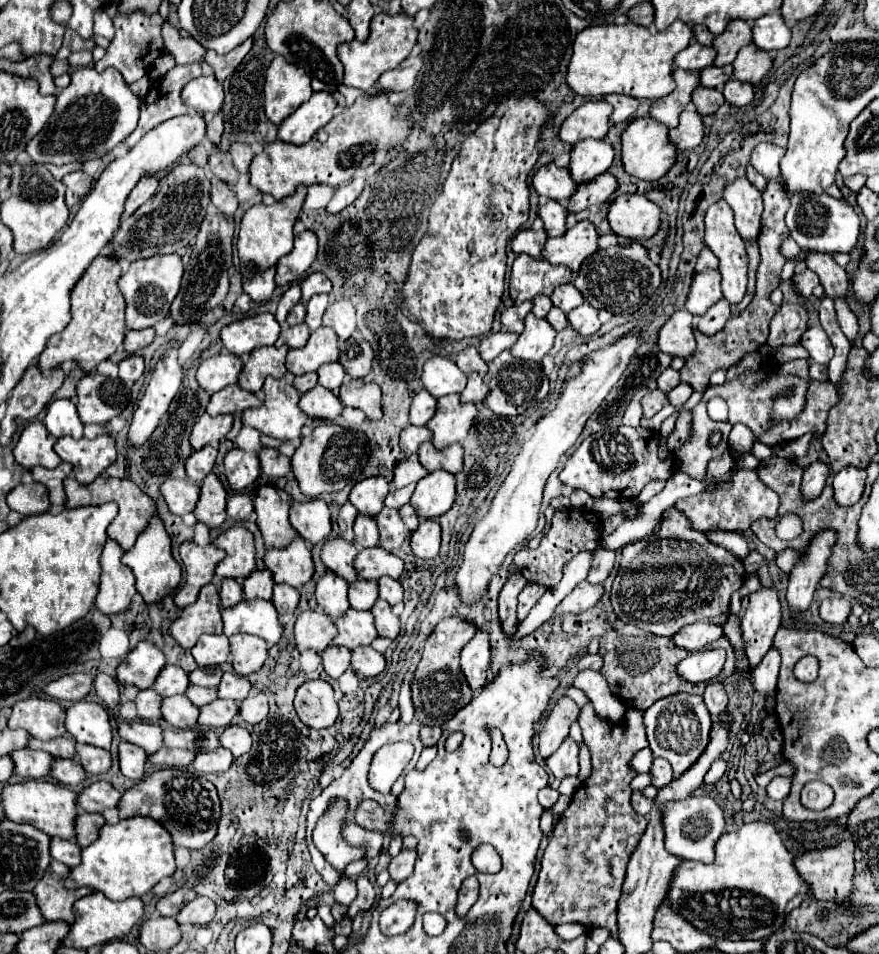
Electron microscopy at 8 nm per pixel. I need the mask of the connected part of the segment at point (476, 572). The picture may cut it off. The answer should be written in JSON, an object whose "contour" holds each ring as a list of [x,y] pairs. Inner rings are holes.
{"contour":[[[630,333],[622,339],[618,339],[616,343],[590,353],[584,361],[580,375],[574,377],[572,381],[568,381],[568,385],[564,387],[554,411],[544,415],[536,423],[532,437],[522,445],[508,477],[504,479],[496,497],[492,499],[490,511],[474,527],[470,539],[466,541],[464,561],[456,575],[456,585],[460,587],[460,597],[466,603],[474,603],[476,599],[480,599],[486,593],[486,587],[492,579],[490,567],[500,567],[504,557],[508,555],[508,551],[518,547],[536,529],[546,479],[558,467],[560,457],[576,443],[588,417],[600,407],[604,397],[618,383],[622,369],[626,369],[626,363],[630,363],[636,349],[638,349],[638,337]],[[566,433],[568,433],[568,439],[566,439]]]}

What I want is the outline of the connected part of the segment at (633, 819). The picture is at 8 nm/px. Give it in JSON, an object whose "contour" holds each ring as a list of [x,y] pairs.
{"contour":[[[586,703],[580,709],[578,723],[582,727],[584,743],[590,747],[590,753],[592,753],[592,773],[580,785],[578,793],[572,797],[572,803],[562,813],[560,823],[552,833],[552,839],[542,857],[540,877],[532,893],[532,907],[538,909],[540,915],[550,919],[550,923],[554,925],[576,921],[576,923],[582,923],[586,929],[606,927],[616,937],[618,933],[616,931],[618,929],[616,927],[616,903],[620,899],[626,865],[648,825],[646,817],[634,813],[630,805],[630,795],[632,795],[630,781],[634,779],[634,773],[630,773],[628,761],[636,751],[648,747],[648,739],[646,739],[646,729],[642,727],[642,711],[638,709],[628,709],[620,723],[608,723],[594,713],[592,703]]]}

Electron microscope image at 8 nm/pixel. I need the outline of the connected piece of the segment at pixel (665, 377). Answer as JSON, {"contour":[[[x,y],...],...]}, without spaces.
{"contour":[[[666,369],[666,371],[658,377],[658,389],[664,391],[664,393],[672,391],[678,383],[680,383],[680,373],[674,371],[674,369]]]}

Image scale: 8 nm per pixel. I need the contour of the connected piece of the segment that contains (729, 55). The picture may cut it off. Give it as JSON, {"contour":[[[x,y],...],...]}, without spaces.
{"contour":[[[734,19],[728,23],[726,31],[714,37],[712,47],[716,49],[716,59],[714,63],[718,67],[732,63],[734,57],[738,55],[738,51],[750,43],[750,23],[742,21],[742,19]]]}

